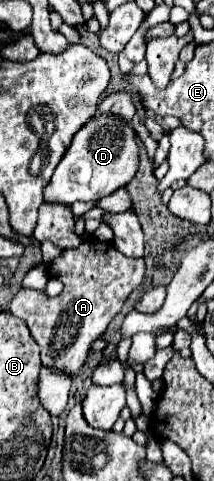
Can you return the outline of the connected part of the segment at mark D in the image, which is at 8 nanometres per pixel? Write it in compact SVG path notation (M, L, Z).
M97 113L73 137L69 151L57 165L57 171L53 173L51 181L45 185L43 199L47 203L63 203L63 205L103 199L113 191L117 191L119 187L125 187L133 179L139 167L137 155L139 147L135 143L135 131L131 129L131 125L113 115Z

